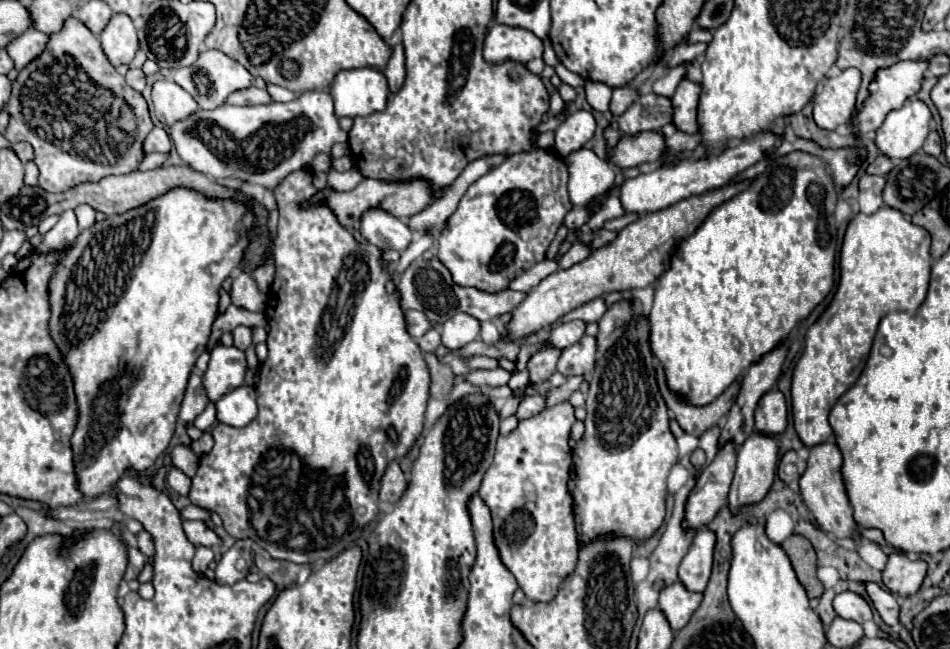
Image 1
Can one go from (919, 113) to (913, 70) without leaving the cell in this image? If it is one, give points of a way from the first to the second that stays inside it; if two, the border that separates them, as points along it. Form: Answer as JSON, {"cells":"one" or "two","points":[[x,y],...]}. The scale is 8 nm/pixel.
{"cells":"two","points":[[876,131],[883,124],[891,110],[901,108],[910,97],[916,96]]}

